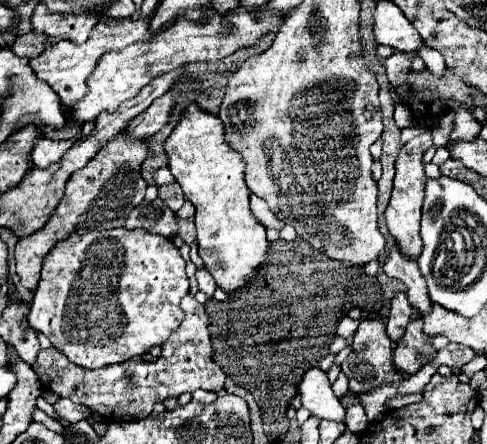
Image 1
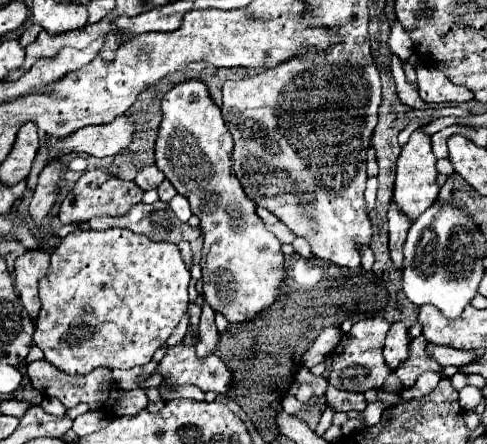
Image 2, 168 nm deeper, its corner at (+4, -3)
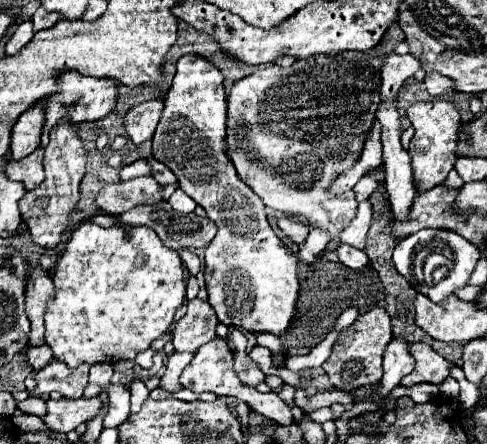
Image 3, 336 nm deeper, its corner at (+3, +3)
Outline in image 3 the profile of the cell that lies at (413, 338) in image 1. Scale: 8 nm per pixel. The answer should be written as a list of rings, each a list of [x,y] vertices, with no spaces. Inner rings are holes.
[[[413,343],[409,347],[409,353],[415,359],[415,369],[401,379],[401,385],[411,387],[417,383],[443,383],[451,373],[451,363],[443,359],[437,351],[433,351],[425,343]]]

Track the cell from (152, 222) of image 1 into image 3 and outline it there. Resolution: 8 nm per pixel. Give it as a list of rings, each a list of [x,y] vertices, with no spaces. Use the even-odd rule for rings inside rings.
[[[161,201],[153,207],[135,207],[131,211],[125,211],[119,215],[119,221],[125,225],[145,225],[149,229],[153,229],[159,239],[163,241],[163,245],[167,245],[169,249],[199,249],[199,247],[207,247],[209,241],[215,237],[217,233],[217,225],[207,219],[207,217],[197,217],[195,213],[175,213],[175,209],[171,209],[171,205],[167,201]]]

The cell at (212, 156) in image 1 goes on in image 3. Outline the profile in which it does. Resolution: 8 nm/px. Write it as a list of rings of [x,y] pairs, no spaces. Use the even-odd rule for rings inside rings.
[[[183,55],[177,61],[177,73],[165,97],[163,117],[153,135],[153,157],[175,173],[179,187],[193,201],[197,201],[207,211],[207,217],[219,227],[215,239],[205,249],[205,283],[209,293],[209,305],[213,307],[219,323],[227,327],[241,327],[245,331],[273,333],[281,337],[283,333],[287,333],[297,315],[297,257],[267,223],[263,201],[251,191],[251,187],[247,187],[239,179],[235,167],[231,167],[231,161],[225,155],[225,119],[227,105],[221,71],[201,55]]]

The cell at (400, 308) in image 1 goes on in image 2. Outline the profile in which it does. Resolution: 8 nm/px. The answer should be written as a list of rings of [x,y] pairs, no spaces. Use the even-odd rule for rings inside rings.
[[[402,321],[392,323],[384,345],[384,359],[392,369],[396,369],[408,357],[408,343],[410,343],[410,337],[408,337],[406,325],[402,325]]]

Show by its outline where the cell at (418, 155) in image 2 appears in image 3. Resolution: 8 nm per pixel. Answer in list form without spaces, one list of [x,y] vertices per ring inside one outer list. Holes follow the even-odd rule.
[[[435,99],[429,103],[413,103],[407,109],[407,117],[415,127],[415,137],[409,147],[409,155],[413,159],[413,175],[419,181],[417,191],[427,191],[441,185],[449,171],[455,167],[457,157],[457,131],[461,127],[459,107],[445,99]]]

